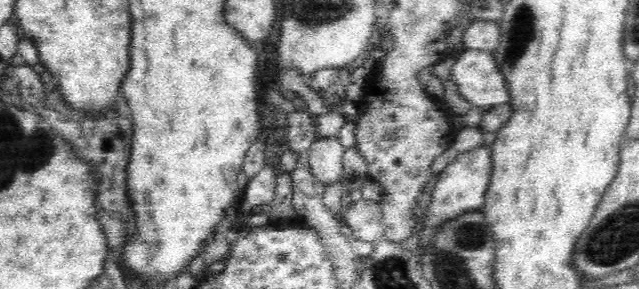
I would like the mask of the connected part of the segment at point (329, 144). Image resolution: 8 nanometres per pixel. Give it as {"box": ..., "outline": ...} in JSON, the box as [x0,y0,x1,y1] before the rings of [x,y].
{"box":[309,136,344,186],"outline":[[[339,136],[316,139],[309,154],[311,173],[325,186],[339,181],[344,171],[343,153]]]}

